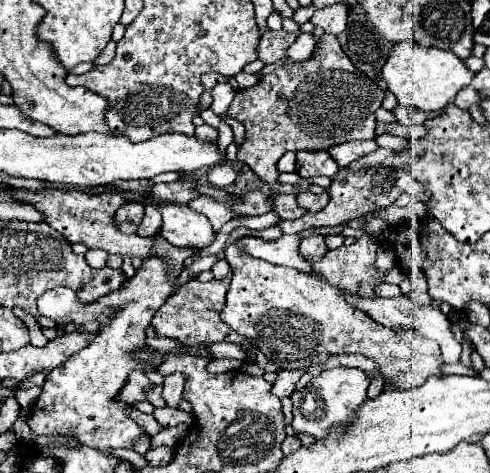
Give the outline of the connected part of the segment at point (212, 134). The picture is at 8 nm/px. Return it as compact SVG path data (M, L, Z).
M202 124L196 128L196 134L194 134L200 142L216 142L218 140L218 130L208 126L208 124Z

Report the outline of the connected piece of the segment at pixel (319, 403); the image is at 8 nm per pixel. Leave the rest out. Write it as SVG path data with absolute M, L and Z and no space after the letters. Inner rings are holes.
M332 368L316 374L314 378L310 378L308 384L298 386L290 396L294 404L292 408L294 430L312 434L314 438L322 438L324 434L328 434L332 426L342 422L352 422L358 406L366 402L368 384L370 384L370 378L358 368Z

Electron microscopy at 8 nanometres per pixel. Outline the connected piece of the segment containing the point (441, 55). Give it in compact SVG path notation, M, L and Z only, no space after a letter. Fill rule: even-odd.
M398 42L390 50L390 58L382 68L382 78L388 84L388 90L396 96L402 106L416 106L424 112L440 110L456 98L456 94L468 86L474 78L474 72L466 68L464 60L454 56L448 50L440 48L422 48L414 42Z

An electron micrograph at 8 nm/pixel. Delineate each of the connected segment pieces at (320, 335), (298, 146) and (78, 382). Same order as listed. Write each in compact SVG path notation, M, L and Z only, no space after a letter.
M362 236L352 246L328 250L322 260L310 262L316 274L302 274L294 268L274 266L258 258L242 254L236 242L228 244L226 260L232 268L232 282L226 294L222 320L246 338L256 338L266 356L276 358L282 370L318 368L328 356L334 354L362 354L380 366L380 376L388 376L398 390L422 386L430 376L442 378L442 354L436 342L416 338L406 330L406 344L402 336L374 322L362 310L344 302L340 292L346 294L374 294L374 284L382 282L382 272L372 264L376 260L378 242L374 236Z
M322 34L318 50L320 54L304 62L288 62L276 68L274 72L262 76L256 86L236 92L230 104L228 116L238 120L246 128L246 142L238 149L236 158L248 164L264 182L266 178L278 180L280 172L276 168L276 162L286 150L292 150L292 152L328 150L330 146L336 146L348 140L372 140L374 138L374 128L376 128L374 112L382 106L384 92L378 88L376 82L372 82L366 74L362 74L350 62L350 58L342 52L334 34Z
M146 258L142 268L134 274L132 280L128 280L122 286L122 290L106 294L94 304L78 302L74 290L70 288L54 288L38 298L40 314L56 320L58 324L74 322L76 326L80 326L82 322L90 322L90 318L96 318L108 306L120 310L116 312L116 316L110 320L108 326L102 326L100 334L94 338L94 342L90 342L90 346L86 346L84 350L68 358L62 366L50 372L40 398L28 412L26 424L30 426L34 436L42 434L76 436L81 443L110 455L111 449L132 449L132 440L144 434L140 426L134 420L130 420L126 414L126 410L132 406L114 402L114 396L124 386L124 380L128 378L130 370L134 368L142 372L152 370L150 366L134 362L130 356L132 352L146 348L144 338L146 338L146 328L150 326L150 318L166 302L166 298L174 288L176 278L168 278L166 268L168 266L160 258Z

